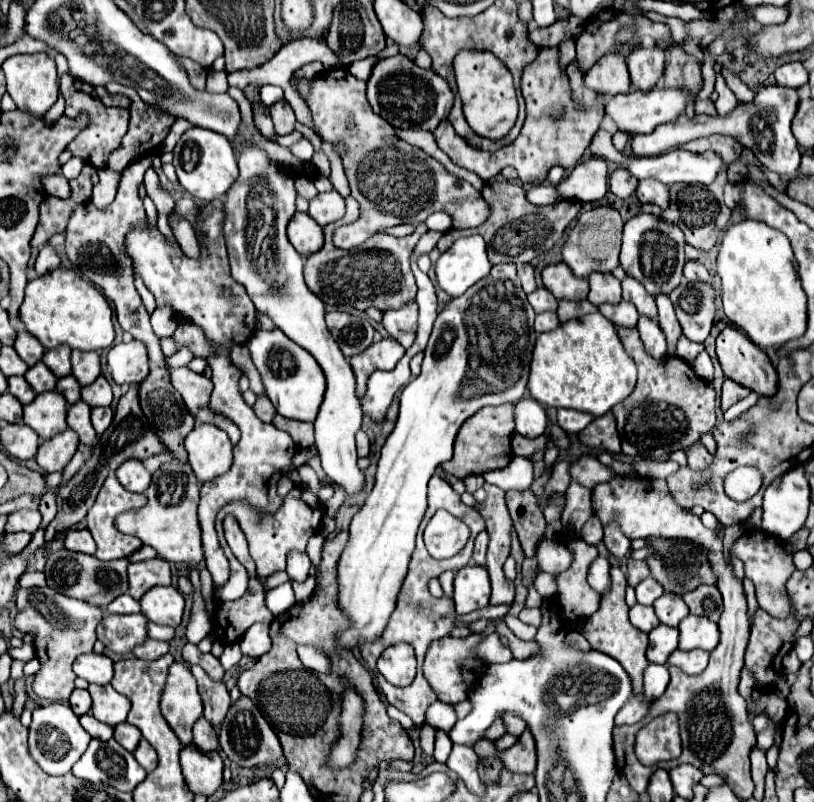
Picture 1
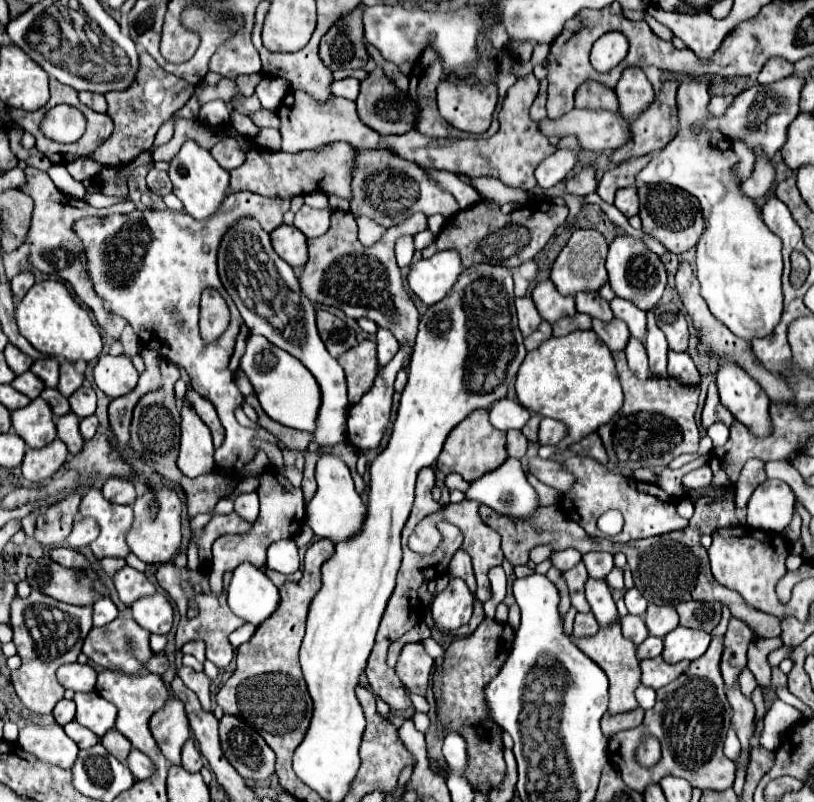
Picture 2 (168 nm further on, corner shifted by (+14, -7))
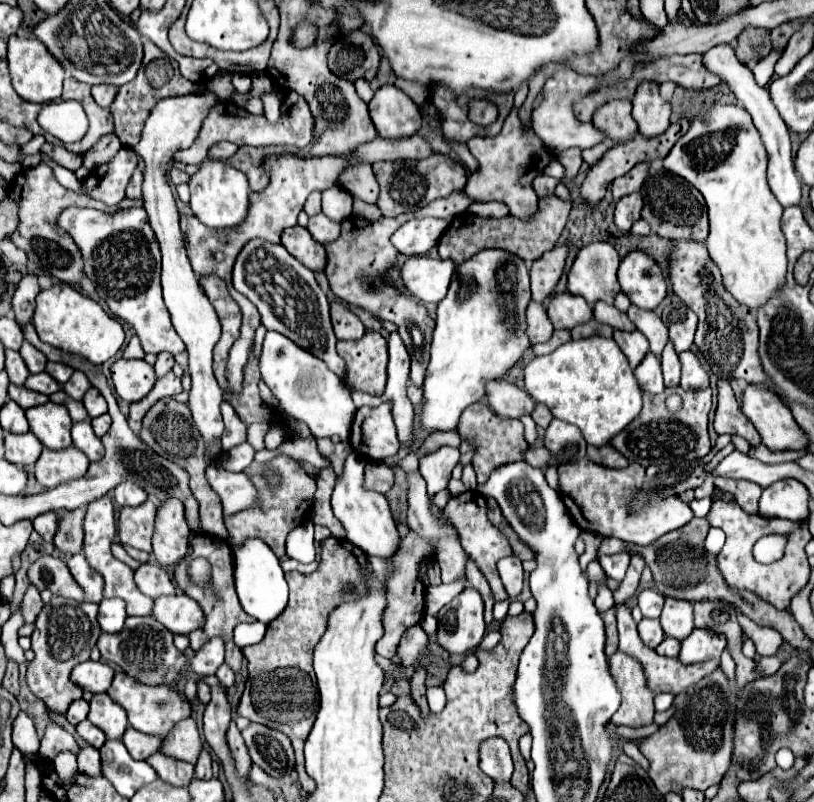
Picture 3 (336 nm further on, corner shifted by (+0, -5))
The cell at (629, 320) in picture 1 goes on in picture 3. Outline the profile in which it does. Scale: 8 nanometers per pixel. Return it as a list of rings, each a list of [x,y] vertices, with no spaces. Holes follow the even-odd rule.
[[[615,330],[613,340],[619,344],[623,354],[627,356],[631,368],[637,368],[637,364],[643,360],[643,354],[649,350],[649,342],[643,334],[639,334],[639,330],[633,330],[633,332]]]

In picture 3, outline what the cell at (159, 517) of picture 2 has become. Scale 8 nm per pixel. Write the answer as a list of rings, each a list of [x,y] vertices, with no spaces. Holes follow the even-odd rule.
[[[165,500],[155,518],[153,554],[161,566],[177,564],[189,550],[189,524],[185,520],[185,508],[179,500]]]

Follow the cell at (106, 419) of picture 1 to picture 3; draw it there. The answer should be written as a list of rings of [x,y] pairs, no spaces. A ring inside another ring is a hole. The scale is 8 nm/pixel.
[[[101,414],[101,416],[97,416],[95,420],[91,420],[91,424],[93,424],[95,434],[101,438],[103,434],[107,434],[107,430],[109,430],[109,426],[111,426],[111,416],[109,416],[109,414]]]

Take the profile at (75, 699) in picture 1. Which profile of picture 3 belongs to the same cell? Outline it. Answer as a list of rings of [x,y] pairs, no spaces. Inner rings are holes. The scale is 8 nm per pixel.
[[[81,698],[81,700],[75,700],[71,706],[69,706],[69,710],[67,710],[67,720],[75,726],[75,724],[79,724],[81,720],[85,720],[87,718],[87,714],[89,714],[89,704]]]

